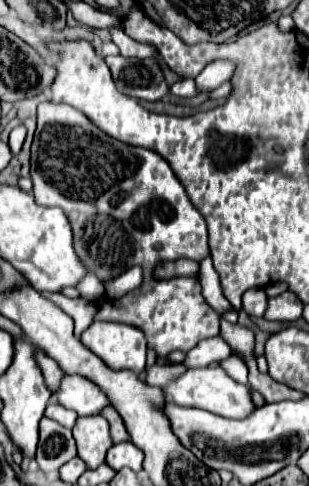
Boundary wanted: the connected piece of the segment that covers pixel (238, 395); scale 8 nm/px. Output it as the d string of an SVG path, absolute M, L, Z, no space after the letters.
M210 365L204 369L186 369L184 375L170 381L168 385L164 385L162 391L164 391L166 401L172 401L182 407L206 409L210 413L230 417L230 419L236 419L236 417L242 419L244 415L248 415L254 409L252 399L250 399L250 389L246 385L236 383L220 365Z

